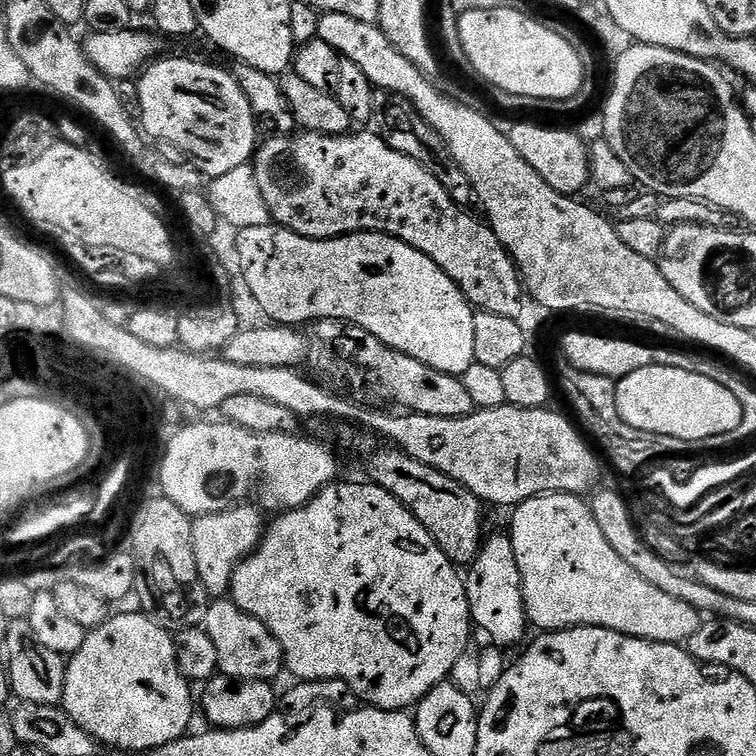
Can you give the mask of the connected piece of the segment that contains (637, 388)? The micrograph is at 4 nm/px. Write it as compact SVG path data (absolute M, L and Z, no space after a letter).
M646 366L623 376L616 385L618 414L626 426L646 430L650 434L670 434L670 438L686 438L695 442L711 442L715 435L728 436L742 422L740 400L726 386L690 370L670 366Z

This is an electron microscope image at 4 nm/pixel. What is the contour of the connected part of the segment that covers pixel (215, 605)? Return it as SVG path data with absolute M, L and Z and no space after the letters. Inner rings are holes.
M231 598L213 599L202 625L214 641L218 653L218 672L235 680L275 681L279 672L285 671L284 655L279 642L258 618L246 614Z

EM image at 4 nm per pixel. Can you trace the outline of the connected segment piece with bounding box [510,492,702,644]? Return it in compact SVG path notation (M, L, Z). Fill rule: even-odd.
M554 492L547 496L535 496L526 502L515 505L512 516L512 532L510 531L510 539L514 546L514 554L518 558L518 570L522 574L522 594L524 595L524 605L526 606L526 614L529 621L533 625L536 624L540 630L559 630L562 628L609 628L615 632L621 632L627 636L637 636L640 640L653 640L654 642L662 642L663 644L680 644L687 642L694 634L694 630L698 630L702 623L701 613L694 610L694 606L686 606L686 602L682 602L678 598L670 598L670 594L662 594L662 590L658 590L658 586L650 586L650 582L646 582L646 578L642 578L642 574L634 574L634 570L630 570L630 566L626 566L626 562L622 562L622 558L618 558L618 554L614 554L610 542L606 542L606 534L602 534L602 526L598 526L598 522L594 518L589 501L581 498L576 494L566 492Z

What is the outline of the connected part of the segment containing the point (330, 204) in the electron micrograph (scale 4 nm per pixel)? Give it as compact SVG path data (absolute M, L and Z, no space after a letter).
M297 130L291 134L272 134L268 141L261 143L254 153L254 159L251 161L254 174L258 178L258 190L262 190L262 198L266 201L266 206L270 210L272 220L279 224L281 228L289 228L294 234L302 234L311 240L333 240L339 236L349 236L355 232L380 232L384 236L394 236L396 239L414 246L422 254L430 257L453 282L460 287L462 294L468 299L473 309L489 312L490 314L502 314L502 318L514 318L520 320L524 312L524 300L526 301L526 289L524 281L520 274L520 269L512 261L512 256L502 246L502 242L494 234L494 230L487 223L478 221L472 217L471 211L465 210L459 204L446 194L442 182L430 174L414 158L406 158L406 154L398 154L388 145L383 138L375 131L364 132L368 130L356 130L347 136L323 136L321 132L306 132Z

